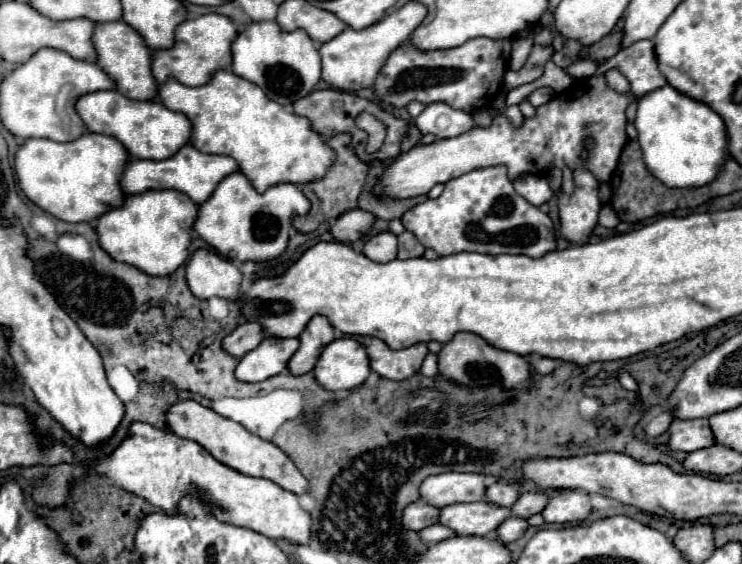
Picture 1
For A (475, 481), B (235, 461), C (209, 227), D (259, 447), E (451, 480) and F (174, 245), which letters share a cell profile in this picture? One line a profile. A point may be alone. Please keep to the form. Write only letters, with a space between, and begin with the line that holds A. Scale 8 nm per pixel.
A E
B D
C
F

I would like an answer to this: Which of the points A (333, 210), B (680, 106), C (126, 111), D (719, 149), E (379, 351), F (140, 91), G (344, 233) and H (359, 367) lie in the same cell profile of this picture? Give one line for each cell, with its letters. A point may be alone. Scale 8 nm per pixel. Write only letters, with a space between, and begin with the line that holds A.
A
B D
C
E
F
G
H

